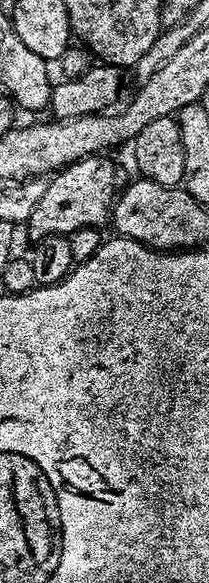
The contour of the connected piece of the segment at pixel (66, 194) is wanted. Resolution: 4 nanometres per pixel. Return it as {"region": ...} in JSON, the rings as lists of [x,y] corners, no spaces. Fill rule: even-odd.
{"region":[[[96,155],[75,161],[58,170],[47,181],[45,195],[41,195],[37,207],[33,207],[33,215],[29,215],[25,223],[25,229],[32,233],[32,238],[66,237],[81,228],[99,229],[108,224],[117,196],[115,165],[109,158]]]}

